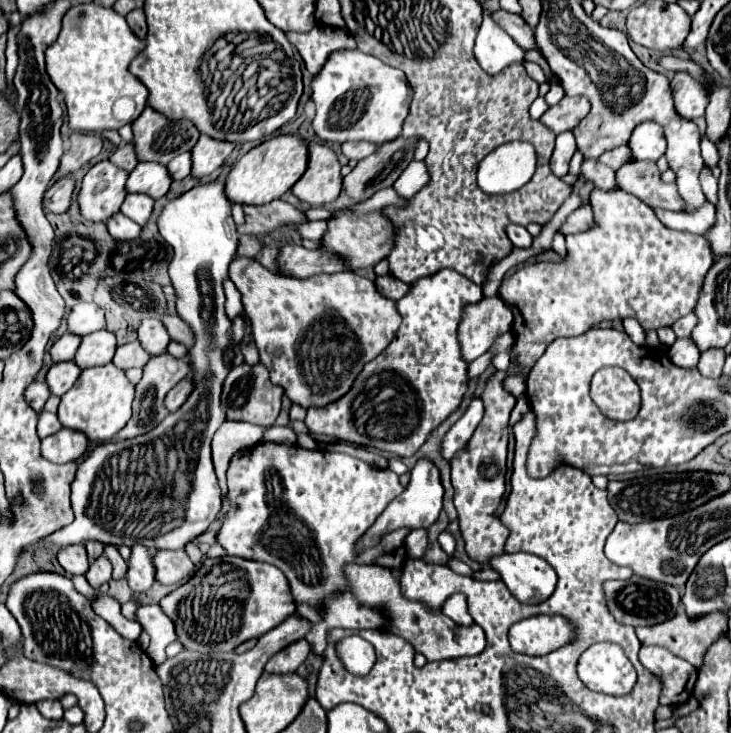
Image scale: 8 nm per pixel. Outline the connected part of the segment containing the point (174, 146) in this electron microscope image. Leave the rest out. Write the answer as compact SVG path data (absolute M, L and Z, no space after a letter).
M150 105L132 123L132 131L140 161L154 161L162 165L170 163L180 153L192 151L200 137L200 131L192 121L170 121Z

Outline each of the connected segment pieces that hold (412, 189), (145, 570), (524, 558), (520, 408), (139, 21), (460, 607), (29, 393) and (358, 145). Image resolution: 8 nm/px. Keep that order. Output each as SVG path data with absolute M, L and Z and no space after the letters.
M412 161L412 165L408 165L408 169L404 169L404 173L394 183L394 189L402 197L412 199L428 181L430 181L430 175L424 161Z
M132 545L132 555L128 561L128 573L126 581L134 593L144 593L154 583L156 565L154 565L154 553L144 545Z
M512 553L494 557L490 563L496 569L512 595L522 603L542 603L546 601L556 587L554 569L538 555L532 553Z
M521 396L518 398L518 403L516 403L516 407L512 409L512 417L510 417L510 425L514 425L516 421L520 421L526 413L530 411L530 403L528 403L528 399L525 396Z
M134 9L132 13L126 15L126 21L128 21L130 29L136 33L136 37L146 39L146 17L144 17L144 9Z
M456 593L456 595L450 595L446 601L444 601L444 607L442 611L452 619L456 621L458 625L472 625L472 617L468 615L466 611L466 597L462 593Z
M36 381L36 383L32 383L32 385L26 389L26 401L30 403L30 407L32 407L36 413L42 411L44 403L48 401L48 397L50 397L50 389L48 389L46 383Z
M352 141L352 143L344 143L342 145L342 153L348 159L354 159L354 161L360 161L360 159L368 157L374 151L376 151L376 145L368 143L368 141Z

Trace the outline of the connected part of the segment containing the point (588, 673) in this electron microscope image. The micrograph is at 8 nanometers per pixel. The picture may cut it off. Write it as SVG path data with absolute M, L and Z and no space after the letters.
M596 643L586 649L578 659L580 681L596 693L628 695L636 685L634 667L618 645Z

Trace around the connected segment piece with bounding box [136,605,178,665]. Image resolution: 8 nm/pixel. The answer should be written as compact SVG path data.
M142 605L138 609L138 623L148 631L150 635L150 647L146 649L148 657L154 665L160 665L166 661L166 647L178 639L176 627L170 617L160 609L160 605Z

